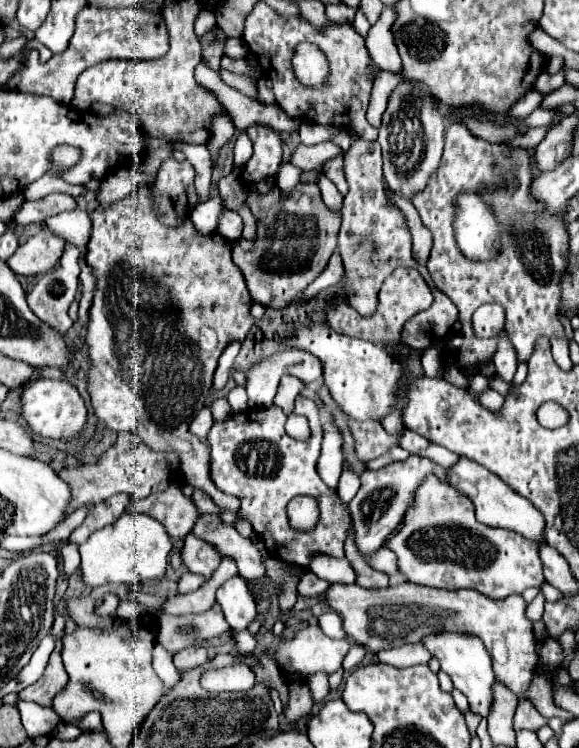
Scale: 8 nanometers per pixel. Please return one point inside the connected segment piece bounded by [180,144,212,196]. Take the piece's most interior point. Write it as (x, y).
(198, 155)

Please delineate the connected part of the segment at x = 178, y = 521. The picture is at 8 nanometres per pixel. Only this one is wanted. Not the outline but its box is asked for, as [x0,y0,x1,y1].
[130,486,200,540]

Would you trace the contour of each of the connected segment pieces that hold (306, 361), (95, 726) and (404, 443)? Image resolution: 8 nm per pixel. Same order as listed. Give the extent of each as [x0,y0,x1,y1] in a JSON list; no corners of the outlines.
[[246,350,322,408],[74,712,102,732],[400,430,432,454]]

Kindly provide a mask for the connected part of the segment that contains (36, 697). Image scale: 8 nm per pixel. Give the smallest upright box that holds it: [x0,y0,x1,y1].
[20,640,68,706]

